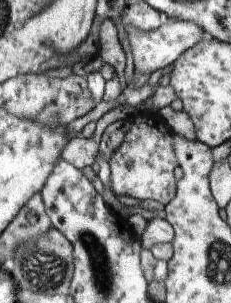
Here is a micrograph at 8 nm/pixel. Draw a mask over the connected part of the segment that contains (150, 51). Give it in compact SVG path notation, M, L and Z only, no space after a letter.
M191 20L167 22L166 25L159 28L159 30L149 32L143 32L143 30L135 28L135 26L129 26L129 28L125 29L130 48L132 49L134 70L137 70L137 72L141 72L141 74L153 74L153 72L157 72L157 70L173 64L187 50L197 46L205 37L209 37L208 33L199 24L195 24Z

